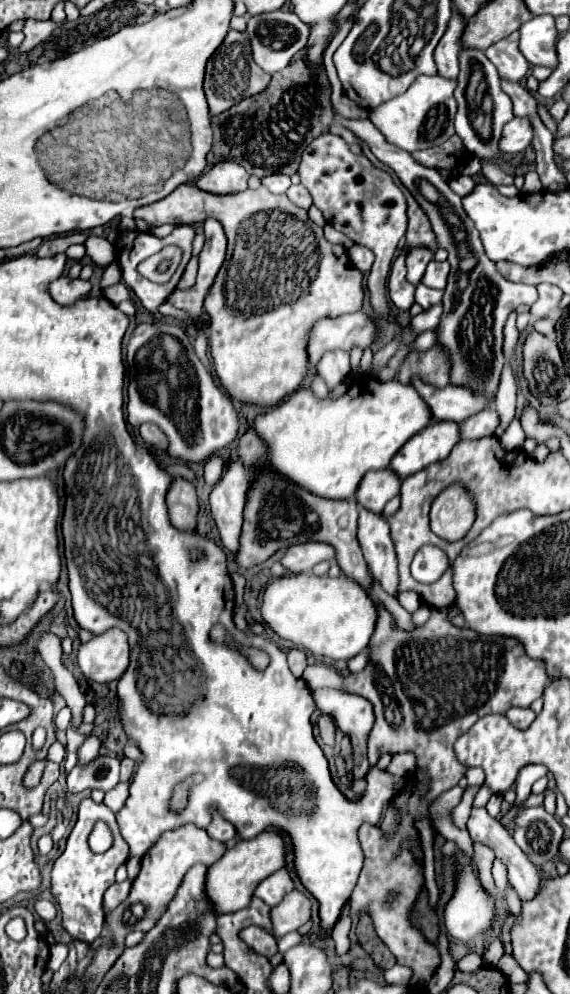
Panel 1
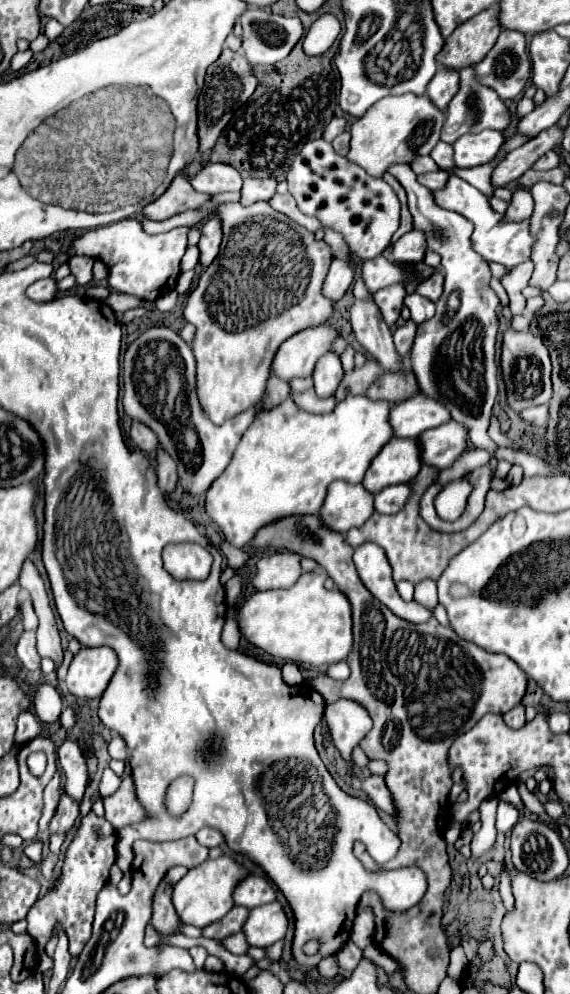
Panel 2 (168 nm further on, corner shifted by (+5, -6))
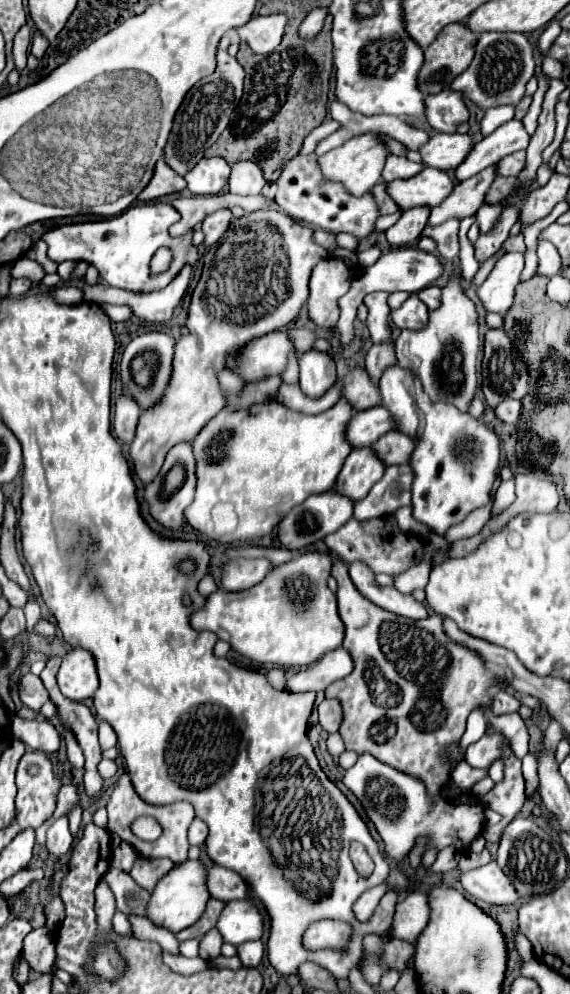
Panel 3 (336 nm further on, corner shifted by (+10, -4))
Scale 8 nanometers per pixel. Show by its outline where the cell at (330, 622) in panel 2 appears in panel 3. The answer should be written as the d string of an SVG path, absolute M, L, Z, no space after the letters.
M308 552L302 556L296 556L294 560L276 566L274 572L266 578L266 582L260 582L252 586L250 590L242 592L226 592L216 590L208 596L202 610L192 614L192 626L196 630L210 630L218 638L230 642L230 646L240 652L242 656L250 660L258 660L264 664L274 664L282 668L306 668L314 662L318 662L324 654L336 650L342 646L344 640L344 624L340 620L338 608L336 608L336 594L328 590L326 580L330 576L330 556Z

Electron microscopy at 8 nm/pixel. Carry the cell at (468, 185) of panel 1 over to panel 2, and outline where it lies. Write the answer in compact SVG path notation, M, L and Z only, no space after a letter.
M445 170L425 172L425 174L419 174L419 176L417 176L417 182L425 184L425 188L429 188L429 190L439 190L439 188L443 188L443 186L445 186L447 176L449 176L449 174L447 174Z

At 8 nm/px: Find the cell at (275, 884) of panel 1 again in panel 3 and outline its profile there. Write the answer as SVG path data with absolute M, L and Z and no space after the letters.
M222 866L208 868L208 890L214 898L222 902L248 898L248 884L234 870Z

